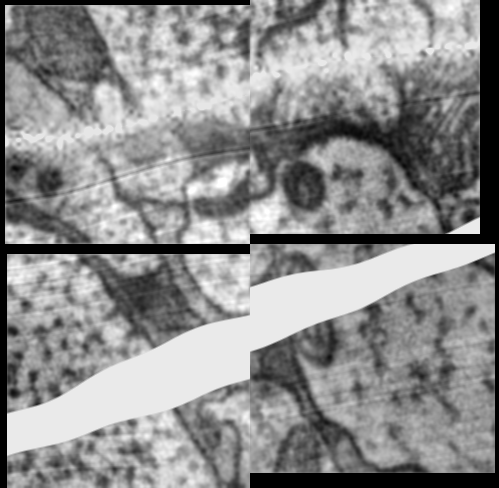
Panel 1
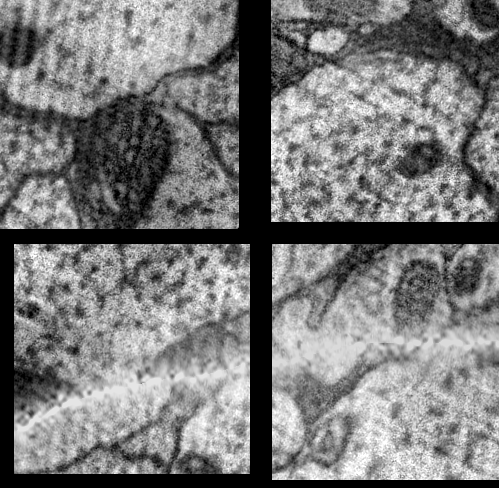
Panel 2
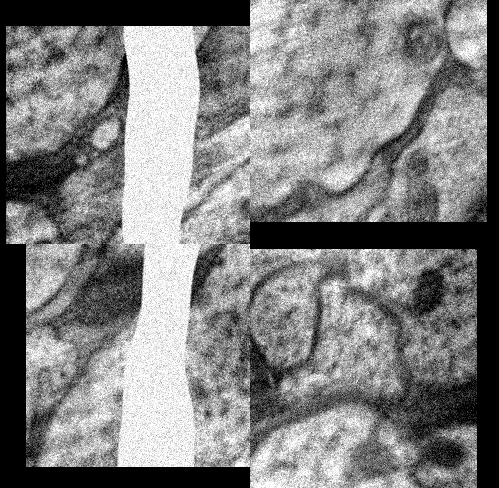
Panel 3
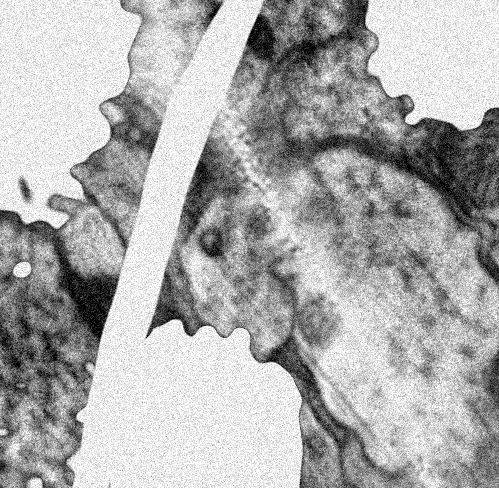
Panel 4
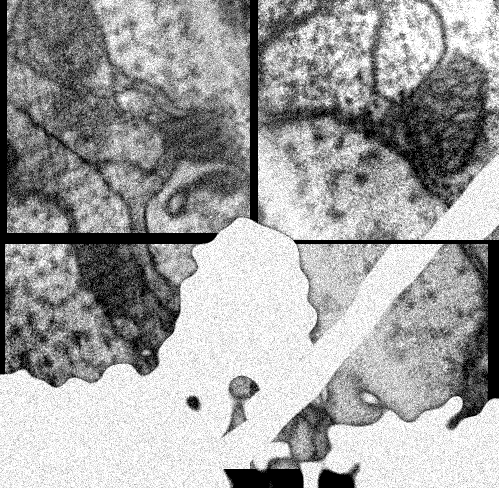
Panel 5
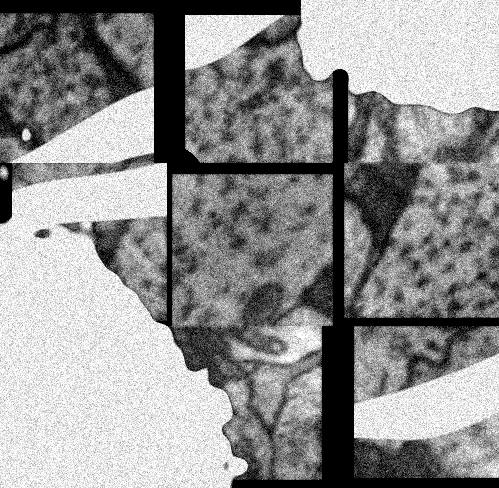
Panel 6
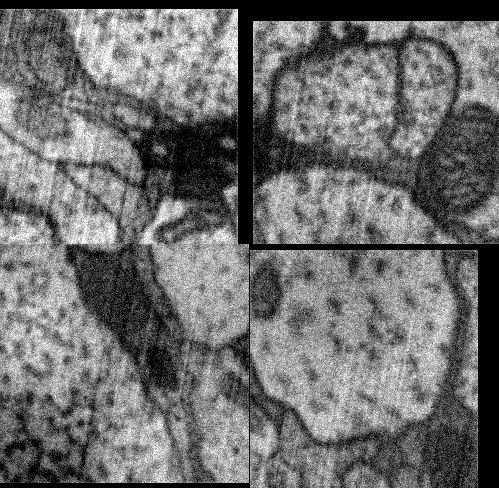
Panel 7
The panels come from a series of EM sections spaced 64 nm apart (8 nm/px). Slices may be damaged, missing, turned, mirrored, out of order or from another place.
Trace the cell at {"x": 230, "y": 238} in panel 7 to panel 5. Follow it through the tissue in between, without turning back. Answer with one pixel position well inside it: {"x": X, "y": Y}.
{"x": 190, "y": 221}

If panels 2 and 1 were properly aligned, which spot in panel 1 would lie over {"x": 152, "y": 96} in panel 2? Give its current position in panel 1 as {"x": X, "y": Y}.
{"x": 441, "y": 201}

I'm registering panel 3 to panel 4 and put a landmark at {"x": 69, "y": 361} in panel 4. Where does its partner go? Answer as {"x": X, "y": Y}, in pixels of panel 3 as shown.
{"x": 214, "y": 336}

